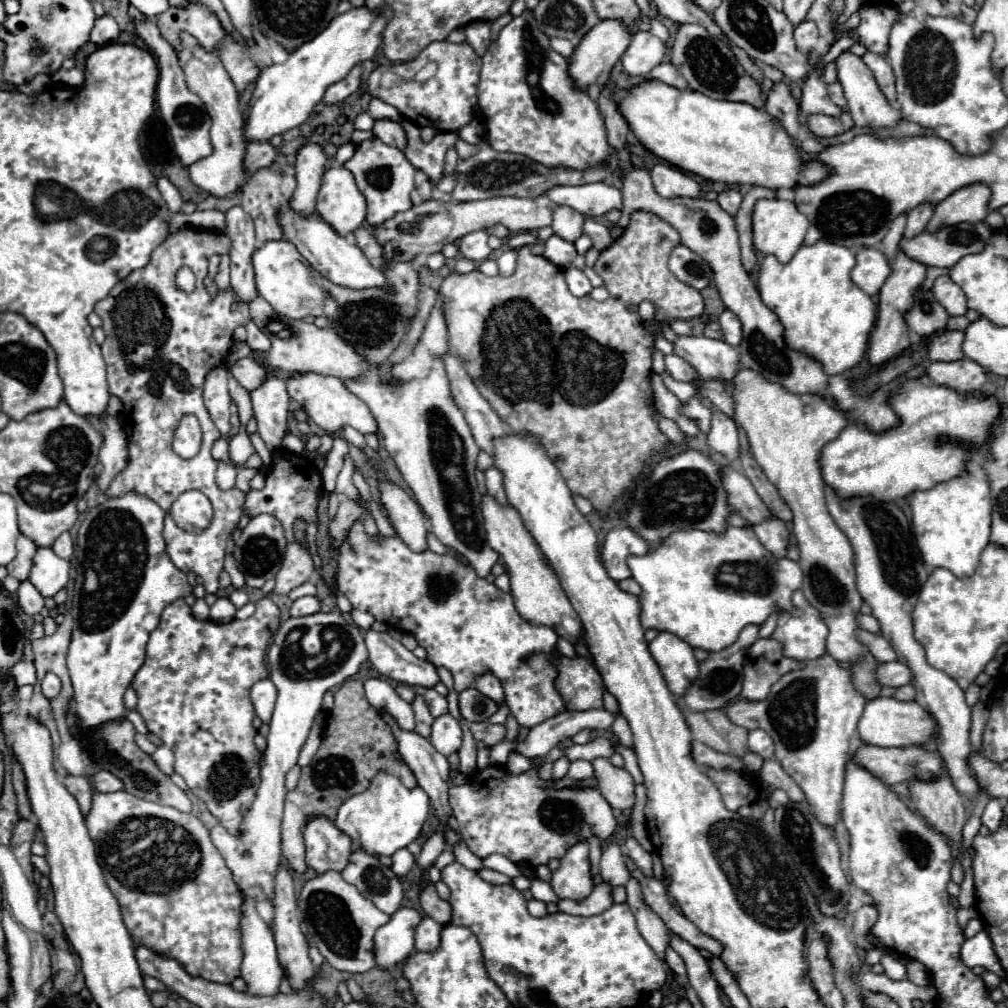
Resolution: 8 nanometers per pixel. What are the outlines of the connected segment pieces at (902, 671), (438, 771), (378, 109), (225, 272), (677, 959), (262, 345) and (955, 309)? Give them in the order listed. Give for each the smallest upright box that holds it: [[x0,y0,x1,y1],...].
[[877,662,913,688],[379,712,451,824],[369,98,403,122],[215,254,230,290],[665,948,687,976],[245,320,271,354],[933,276,967,316]]

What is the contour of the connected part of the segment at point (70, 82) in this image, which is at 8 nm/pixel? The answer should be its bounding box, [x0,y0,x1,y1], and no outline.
[51,68,83,86]

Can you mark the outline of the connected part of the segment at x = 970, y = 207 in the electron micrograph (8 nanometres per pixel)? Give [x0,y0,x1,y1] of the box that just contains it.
[927,184,991,230]

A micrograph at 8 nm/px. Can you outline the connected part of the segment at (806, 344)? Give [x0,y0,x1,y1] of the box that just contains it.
[757,240,877,374]

